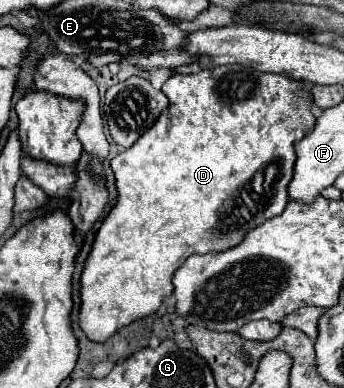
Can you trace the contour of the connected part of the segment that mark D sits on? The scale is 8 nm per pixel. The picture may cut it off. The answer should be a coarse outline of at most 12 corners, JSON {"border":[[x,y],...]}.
{"border":[[286,75],[162,85],[80,277],[104,343],[192,253],[280,215],[314,125]]}

